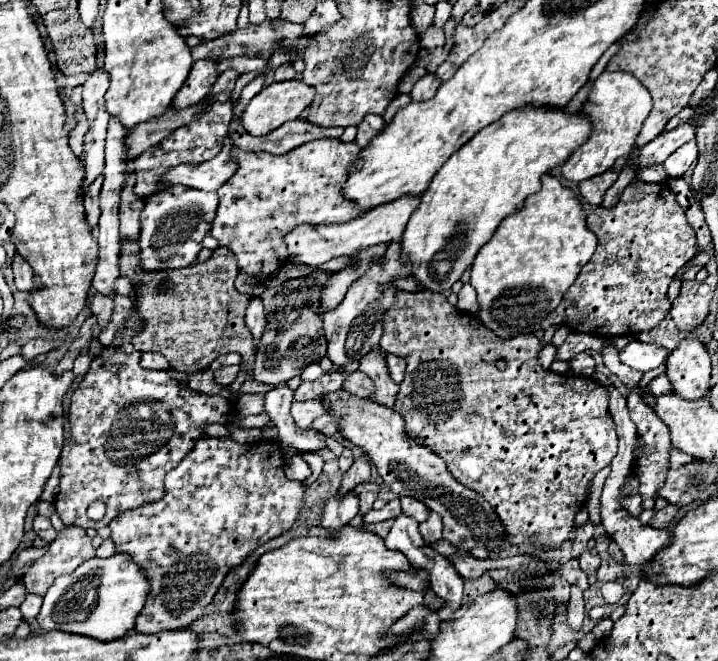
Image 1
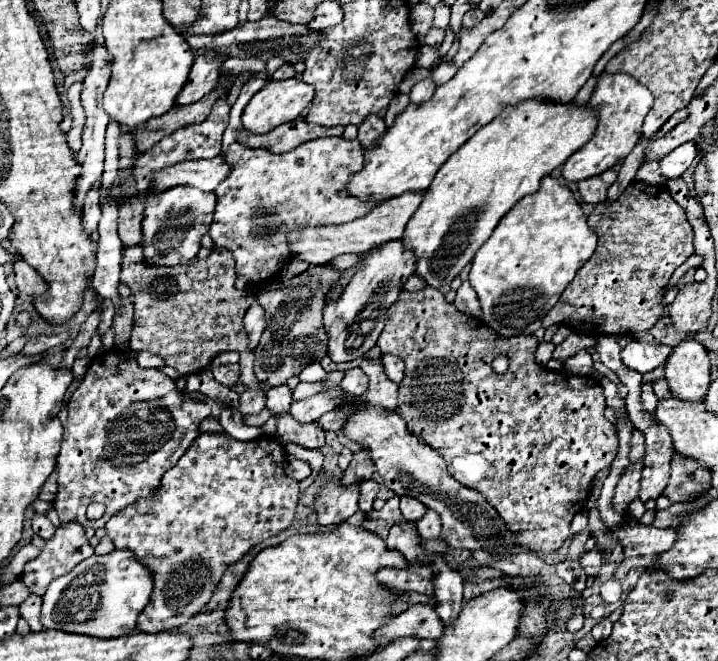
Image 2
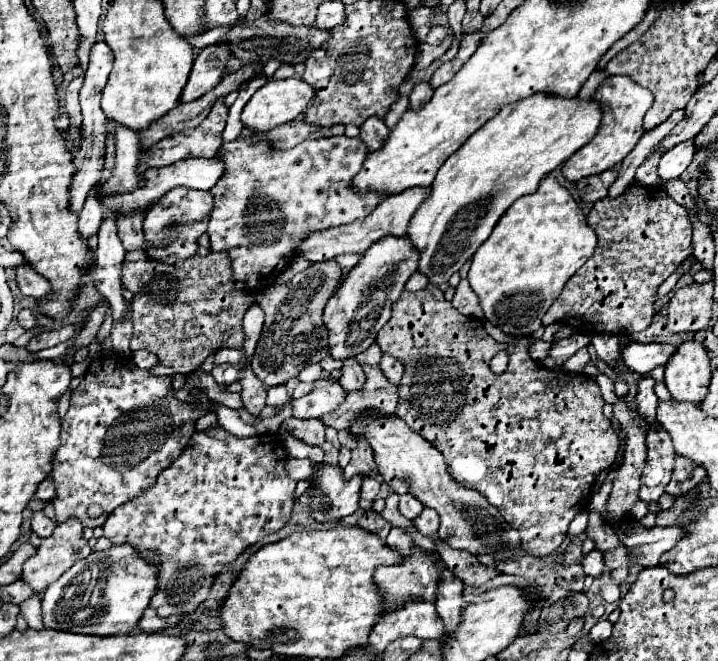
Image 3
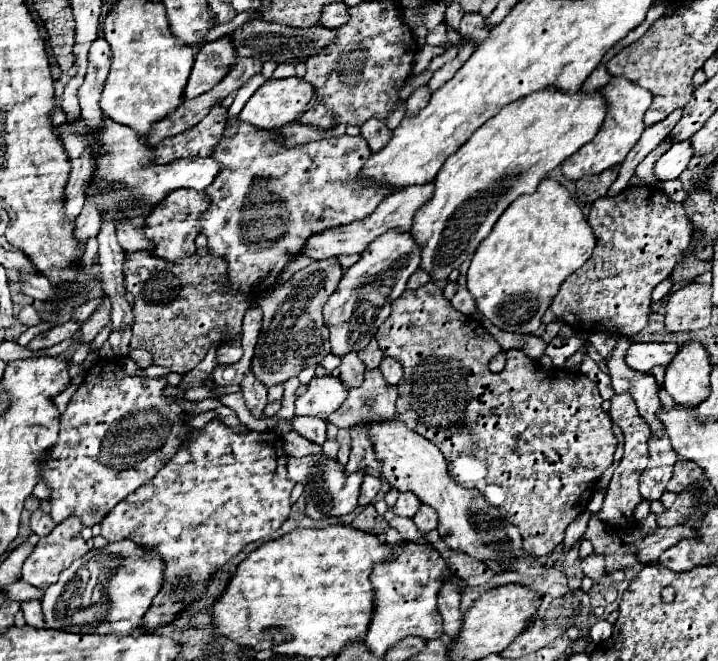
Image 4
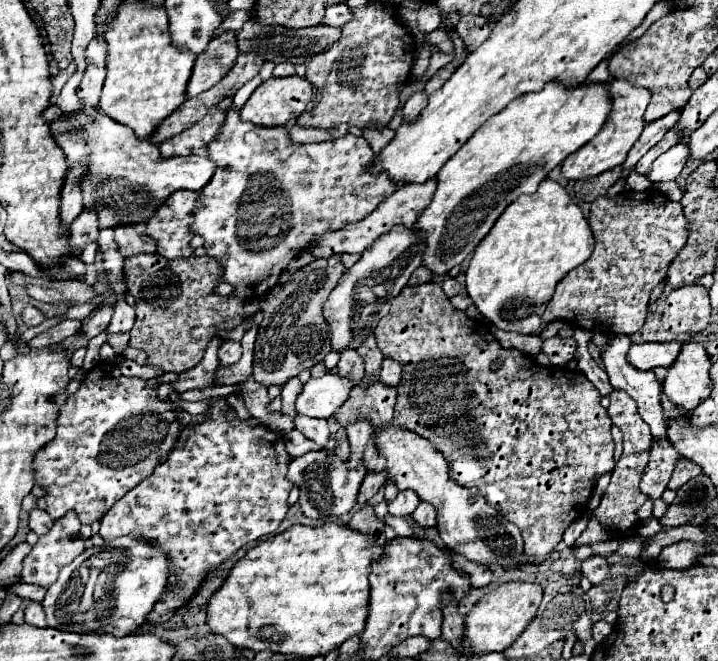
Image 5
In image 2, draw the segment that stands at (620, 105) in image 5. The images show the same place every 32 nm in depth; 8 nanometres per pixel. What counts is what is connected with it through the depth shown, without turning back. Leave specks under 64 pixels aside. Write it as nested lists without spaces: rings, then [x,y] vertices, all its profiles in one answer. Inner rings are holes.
[[[604,72],[598,78],[596,90],[588,102],[598,112],[598,128],[596,128],[592,140],[588,144],[584,144],[580,150],[576,150],[564,162],[562,176],[570,182],[580,182],[582,178],[598,176],[598,174],[606,172],[608,168],[612,168],[616,162],[624,160],[640,140],[642,120],[648,114],[648,110],[652,108],[652,102],[654,102],[654,96],[648,92],[648,88],[638,84],[632,76]]]

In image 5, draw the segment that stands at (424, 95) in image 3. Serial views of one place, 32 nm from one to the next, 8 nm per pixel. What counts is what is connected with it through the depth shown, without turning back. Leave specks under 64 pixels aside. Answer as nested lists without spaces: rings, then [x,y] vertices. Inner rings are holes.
[[[416,92],[414,96],[410,96],[402,108],[404,122],[414,122],[426,104],[428,104],[428,96],[424,96],[424,92]]]

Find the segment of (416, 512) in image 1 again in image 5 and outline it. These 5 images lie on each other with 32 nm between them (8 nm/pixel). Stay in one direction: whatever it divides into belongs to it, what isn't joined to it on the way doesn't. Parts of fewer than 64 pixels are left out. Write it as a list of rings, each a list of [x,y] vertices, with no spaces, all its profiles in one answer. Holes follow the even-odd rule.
[[[404,490],[404,492],[398,492],[394,500],[388,502],[388,512],[392,516],[408,516],[414,512],[414,508],[418,506],[418,496],[416,492],[412,490]]]

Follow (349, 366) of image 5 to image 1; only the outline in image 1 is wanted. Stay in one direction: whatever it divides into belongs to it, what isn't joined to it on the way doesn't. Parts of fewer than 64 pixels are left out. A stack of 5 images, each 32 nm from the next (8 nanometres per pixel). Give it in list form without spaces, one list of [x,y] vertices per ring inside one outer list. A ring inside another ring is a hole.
[[[354,370],[354,372],[350,372],[348,378],[344,380],[342,390],[352,392],[354,396],[364,396],[364,398],[368,398],[368,396],[372,394],[372,380],[370,380],[364,372]]]

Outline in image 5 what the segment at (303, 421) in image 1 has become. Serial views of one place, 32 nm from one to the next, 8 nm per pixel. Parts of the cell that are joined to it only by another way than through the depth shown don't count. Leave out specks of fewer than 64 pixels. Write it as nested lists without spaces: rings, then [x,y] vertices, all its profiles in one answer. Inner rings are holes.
[[[326,372],[322,378],[310,378],[296,400],[298,414],[312,418],[330,418],[348,400],[352,382],[348,376]]]

